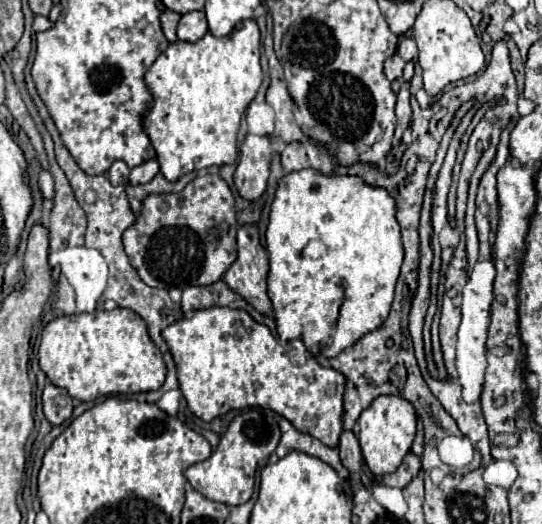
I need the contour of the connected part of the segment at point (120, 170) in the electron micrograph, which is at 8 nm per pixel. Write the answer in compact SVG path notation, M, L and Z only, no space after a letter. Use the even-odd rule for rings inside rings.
M114 161L108 171L108 179L112 185L124 185L128 181L128 173L130 173L130 169L126 167L124 161Z

